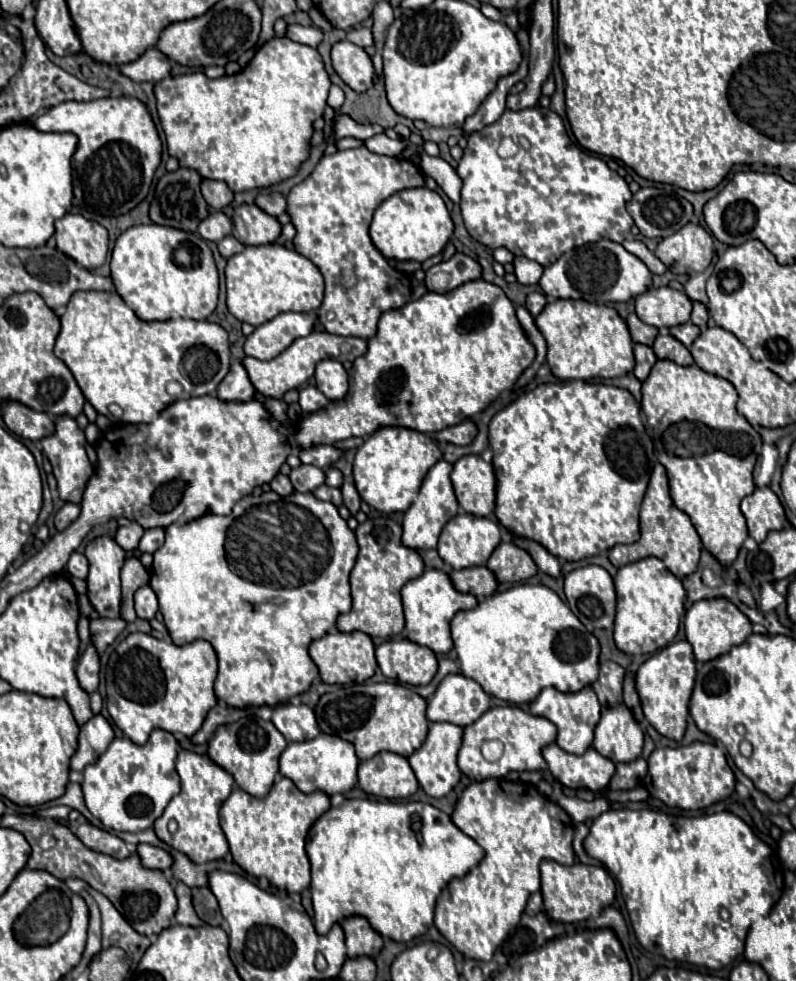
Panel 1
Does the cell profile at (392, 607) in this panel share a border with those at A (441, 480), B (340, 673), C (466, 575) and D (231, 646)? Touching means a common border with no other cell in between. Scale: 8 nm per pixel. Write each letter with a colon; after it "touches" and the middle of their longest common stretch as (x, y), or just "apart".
A: touches (404, 543)
B: touches (353, 631)
C: apart
D: touches (349, 580)

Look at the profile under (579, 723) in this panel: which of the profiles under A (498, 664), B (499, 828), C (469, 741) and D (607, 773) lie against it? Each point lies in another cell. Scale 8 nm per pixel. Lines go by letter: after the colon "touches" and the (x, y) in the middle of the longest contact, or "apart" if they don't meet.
A: touches (557, 689)
B: apart
C: touches (546, 719)
D: touches (569, 751)

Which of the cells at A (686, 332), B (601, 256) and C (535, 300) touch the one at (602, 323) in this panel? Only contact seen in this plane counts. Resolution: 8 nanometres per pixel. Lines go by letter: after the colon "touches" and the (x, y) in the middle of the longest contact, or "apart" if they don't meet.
A: apart
B: touches (581, 299)
C: touches (542, 308)

